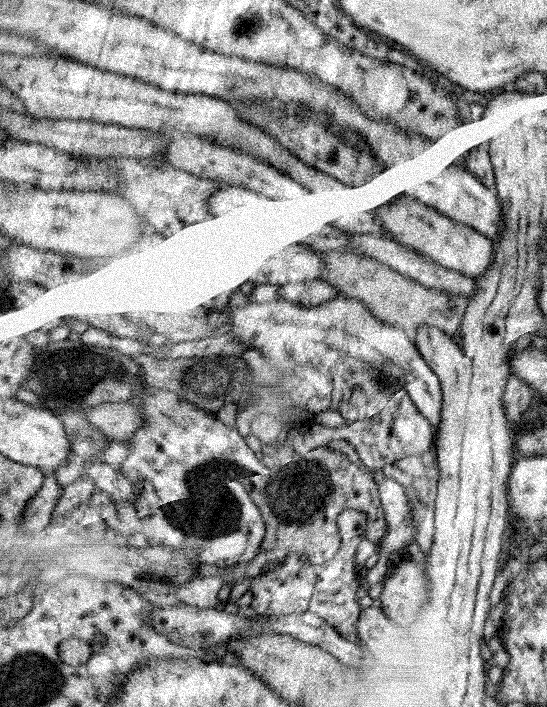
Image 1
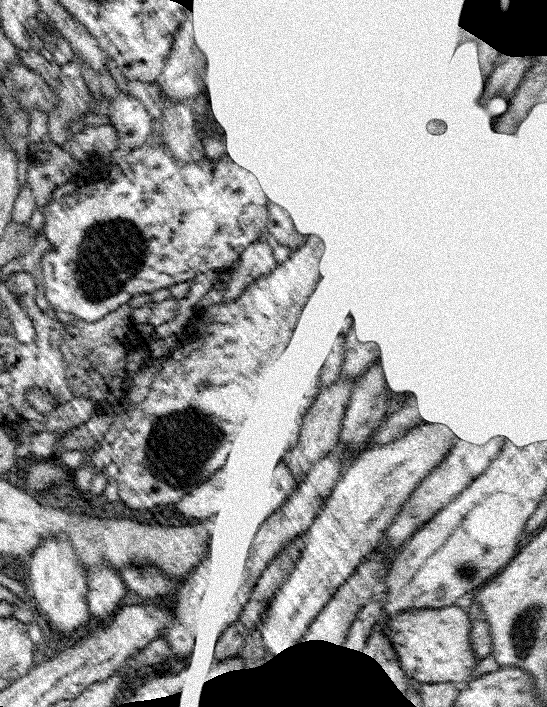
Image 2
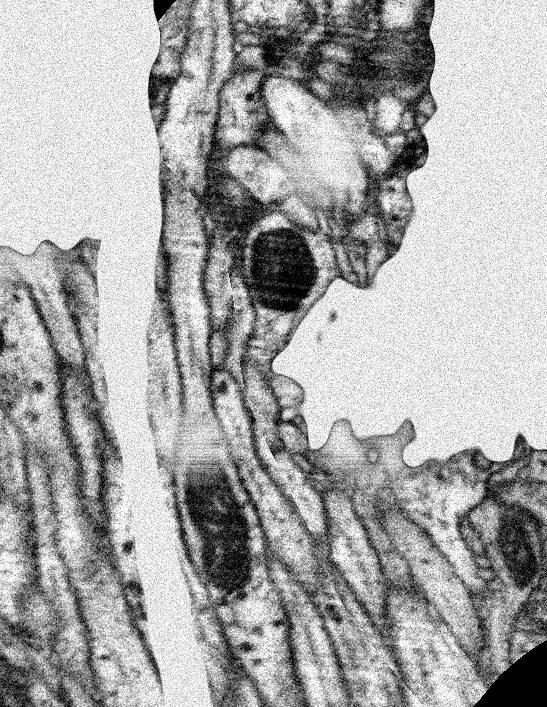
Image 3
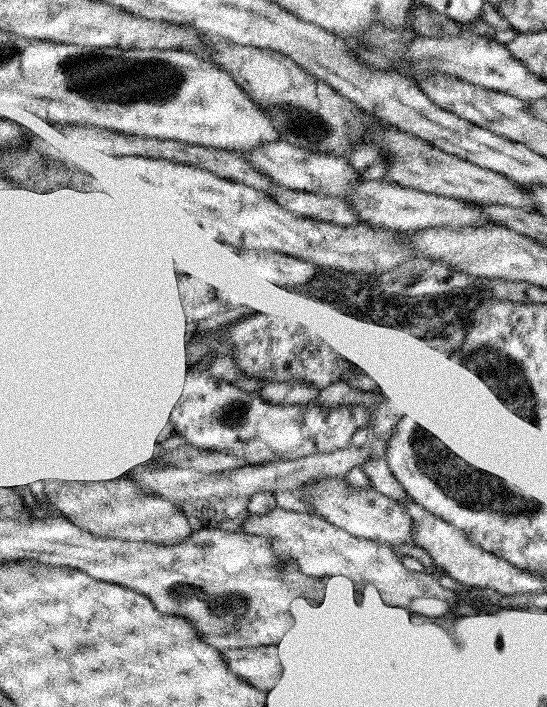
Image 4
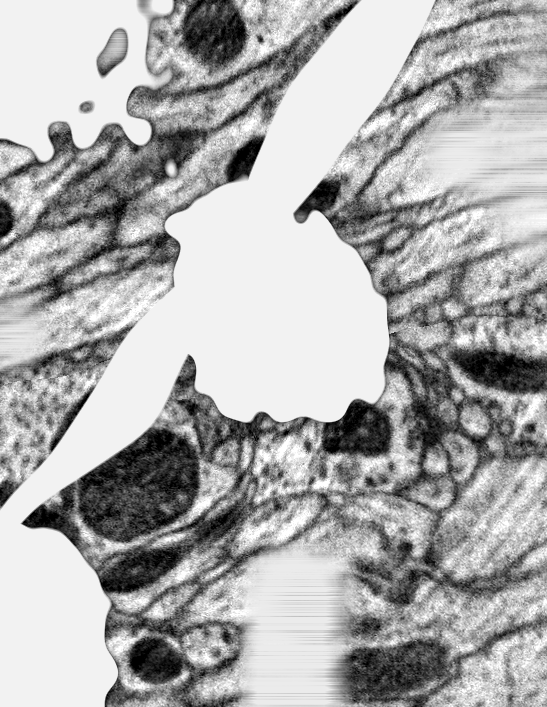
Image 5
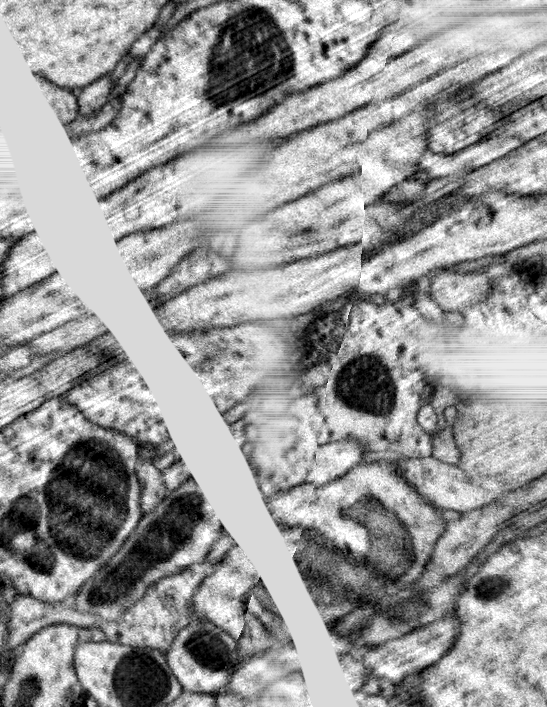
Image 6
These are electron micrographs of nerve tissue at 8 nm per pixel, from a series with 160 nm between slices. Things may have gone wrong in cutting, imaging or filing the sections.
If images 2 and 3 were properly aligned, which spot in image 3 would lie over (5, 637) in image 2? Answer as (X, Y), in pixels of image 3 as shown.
(265, 6)

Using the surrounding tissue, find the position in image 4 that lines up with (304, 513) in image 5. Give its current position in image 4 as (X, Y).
(277, 487)

